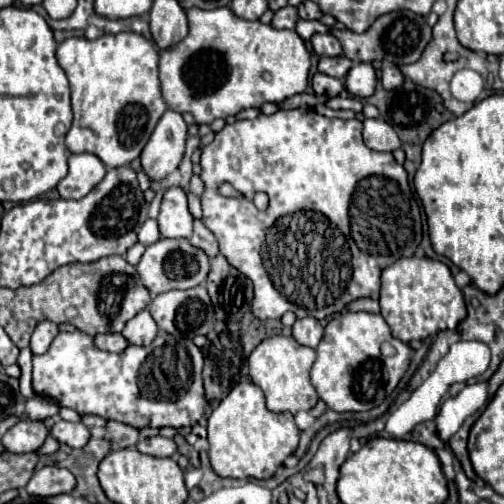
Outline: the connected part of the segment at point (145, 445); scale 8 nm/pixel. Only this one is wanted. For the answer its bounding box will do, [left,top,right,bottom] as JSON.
[136,436,178,458]

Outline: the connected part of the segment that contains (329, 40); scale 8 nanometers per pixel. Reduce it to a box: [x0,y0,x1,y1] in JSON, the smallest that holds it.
[310,34,342,56]

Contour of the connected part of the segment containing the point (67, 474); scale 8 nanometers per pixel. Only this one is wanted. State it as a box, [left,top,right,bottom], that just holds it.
[26,466,76,496]

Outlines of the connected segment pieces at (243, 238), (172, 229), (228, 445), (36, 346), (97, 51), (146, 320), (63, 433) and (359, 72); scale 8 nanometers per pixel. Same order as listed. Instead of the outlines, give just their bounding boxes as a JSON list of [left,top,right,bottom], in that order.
[[202,108,422,320],[158,186,192,238],[208,382,298,478],[30,320,58,354],[56,32,166,168],[122,310,158,346],[50,420,90,448],[344,62,378,98]]

